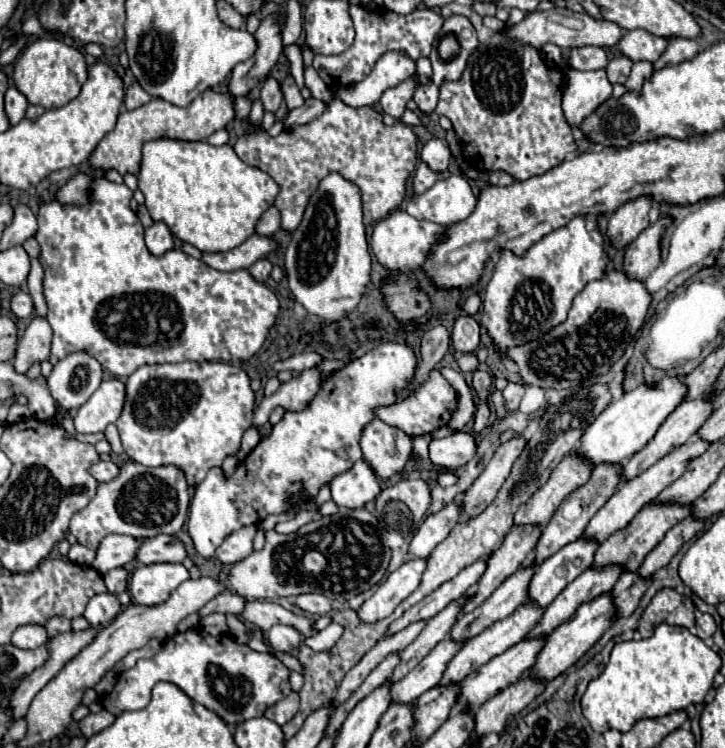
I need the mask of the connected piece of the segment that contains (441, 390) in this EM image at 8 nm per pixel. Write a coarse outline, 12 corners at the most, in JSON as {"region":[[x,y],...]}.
{"region":[[437,369],[375,417],[409,437],[445,427],[457,393]]}

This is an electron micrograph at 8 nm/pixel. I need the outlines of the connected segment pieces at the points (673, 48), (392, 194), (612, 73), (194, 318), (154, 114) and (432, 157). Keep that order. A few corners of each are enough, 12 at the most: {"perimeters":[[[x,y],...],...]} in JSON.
{"perimeters":[[[671,37],[667,51],[653,63],[655,71],[693,59],[697,39]],[[337,99],[235,153],[279,185],[281,229],[333,171],[359,187],[365,225],[395,211],[417,137]],[[617,55],[607,63],[611,83],[625,83],[633,59]],[[101,177],[35,239],[51,363],[237,363],[277,319],[247,269],[153,257]],[[213,89],[119,113],[91,167],[137,173],[145,141],[205,141],[235,119]],[[429,139],[421,159],[433,171],[445,171],[453,159],[443,139]]]}

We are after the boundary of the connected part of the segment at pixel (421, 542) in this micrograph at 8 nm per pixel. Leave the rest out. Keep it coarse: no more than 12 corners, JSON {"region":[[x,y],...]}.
{"region":[[453,501],[429,515],[411,539],[413,557],[429,553],[463,517]]}

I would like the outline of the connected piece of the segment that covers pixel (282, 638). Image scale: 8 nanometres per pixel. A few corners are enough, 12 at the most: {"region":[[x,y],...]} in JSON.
{"region":[[287,625],[267,631],[273,651],[291,653],[299,647],[301,633]]}

